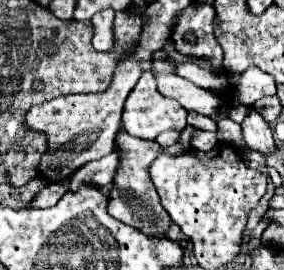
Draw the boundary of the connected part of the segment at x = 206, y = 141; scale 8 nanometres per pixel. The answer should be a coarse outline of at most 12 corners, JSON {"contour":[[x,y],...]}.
{"contour":[[196,129],[192,147],[210,151],[218,143],[216,133]]}

